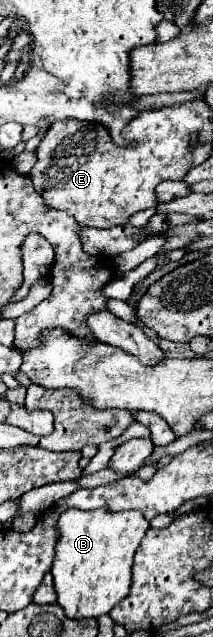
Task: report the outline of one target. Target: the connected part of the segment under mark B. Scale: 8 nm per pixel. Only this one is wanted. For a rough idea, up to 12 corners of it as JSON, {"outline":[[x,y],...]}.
{"outline":[[66,509],[52,575],[68,617],[110,613],[150,529],[138,511]]}

